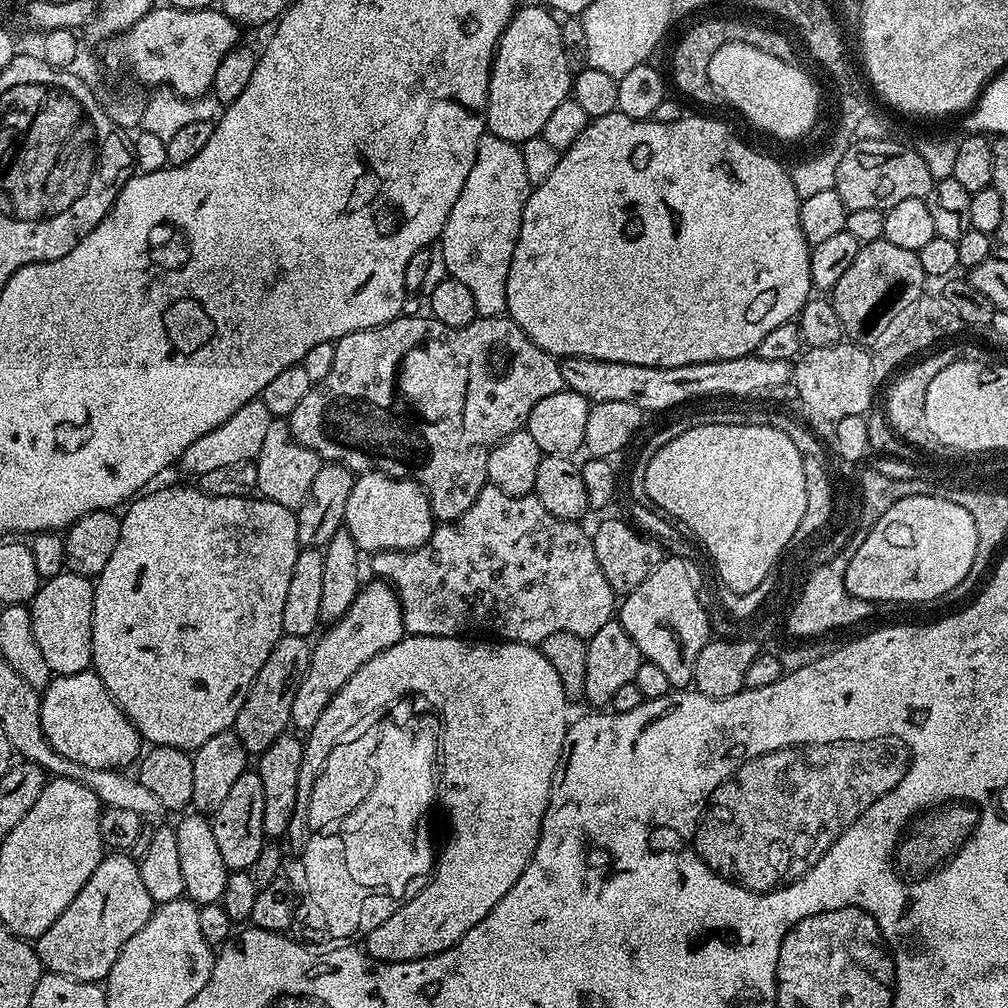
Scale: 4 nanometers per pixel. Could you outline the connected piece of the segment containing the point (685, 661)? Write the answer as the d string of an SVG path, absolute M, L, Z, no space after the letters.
M668 554L665 555L661 564L654 566L654 570L650 570L650 578L646 578L646 582L642 582L642 586L637 586L618 604L620 625L626 630L626 634L630 634L630 638L634 638L634 646L638 646L641 657L658 666L669 678L671 687L676 690L687 689L692 684L694 662L698 662L698 654L702 654L702 646L706 646L710 639L708 611L700 601L697 580L698 572L696 576L694 561L687 560L684 556Z

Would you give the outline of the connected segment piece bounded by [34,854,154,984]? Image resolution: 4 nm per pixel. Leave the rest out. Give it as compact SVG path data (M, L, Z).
M128 854L105 855L104 859L98 862L94 874L90 874L86 886L78 890L78 898L74 898L74 902L70 902L70 906L66 906L66 910L62 910L62 914L54 918L54 926L50 926L50 930L46 930L46 934L42 934L34 942L40 963L47 971L57 972L75 980L91 984L103 982L108 979L114 962L118 962L122 946L126 946L126 942L130 942L130 938L134 938L134 934L138 934L138 930L146 926L153 911L152 899L142 883L139 863Z

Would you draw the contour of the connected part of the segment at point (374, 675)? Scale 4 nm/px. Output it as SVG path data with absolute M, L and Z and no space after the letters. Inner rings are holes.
M405 635L403 640L394 642L394 646L390 646L387 652L374 654L374 658L370 658L370 662L366 662L366 666L362 666L362 670L358 670L358 674L354 674L350 678L350 682L346 686L342 686L342 690L338 690L338 694L334 694L334 698L330 698L330 706L326 706L326 710L322 710L322 715L318 718L318 722L314 722L314 726L308 731L304 740L302 767L298 770L298 795L296 801L294 801L294 818L290 818L290 826L288 827L288 835L286 837L287 843L292 843L296 847L296 850L303 849L310 835L310 829L308 829L308 807L314 803L314 797L311 794L313 777L319 771L320 764L323 764L324 756L327 755L328 749L332 746L333 742L341 734L345 733L346 730L350 730L356 726L356 720L359 720L362 716L369 716L370 710L387 708L390 697L394 696L397 691L405 693L409 698L418 696L417 698L421 701L424 700L430 702L431 705L437 705L440 716L446 725L446 731L440 745L440 752L444 755L444 762L442 782L438 789L439 803L441 805L444 803L444 812L448 815L446 839L439 849L438 859L434 864L434 871L431 873L428 883L424 885L424 889L414 898L406 901L397 912L390 914L390 918L386 918L386 922L382 922L382 926L375 928L366 938L366 944L368 944L366 945L366 951L368 955L373 956L375 960L385 960L387 964L397 964L398 962L406 962L407 960L426 958L427 956L438 954L450 946L454 946L473 926L478 922L482 922L482 918L486 918L486 914L490 914L490 910L494 910L494 906L503 898L506 890L510 890L510 886L514 886L514 882L518 882L518 878L526 870L526 866L538 846L538 838L542 830L542 818L546 814L548 799L552 793L552 779L555 778L556 769L560 766L562 746L566 742L566 734L568 733L570 723L570 715L568 716L570 701L562 690L562 682L558 682L558 674L554 674L554 666L550 666L550 662L546 662L546 658L540 653L539 647L530 644L514 644L511 642L471 644L468 640L471 639L461 638L460 636Z

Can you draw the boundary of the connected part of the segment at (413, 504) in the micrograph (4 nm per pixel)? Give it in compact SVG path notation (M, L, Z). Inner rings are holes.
M362 472L356 476L356 487L350 490L343 527L347 528L350 538L354 538L361 553L409 552L432 536L434 517L428 495L419 484L387 476L384 472Z

